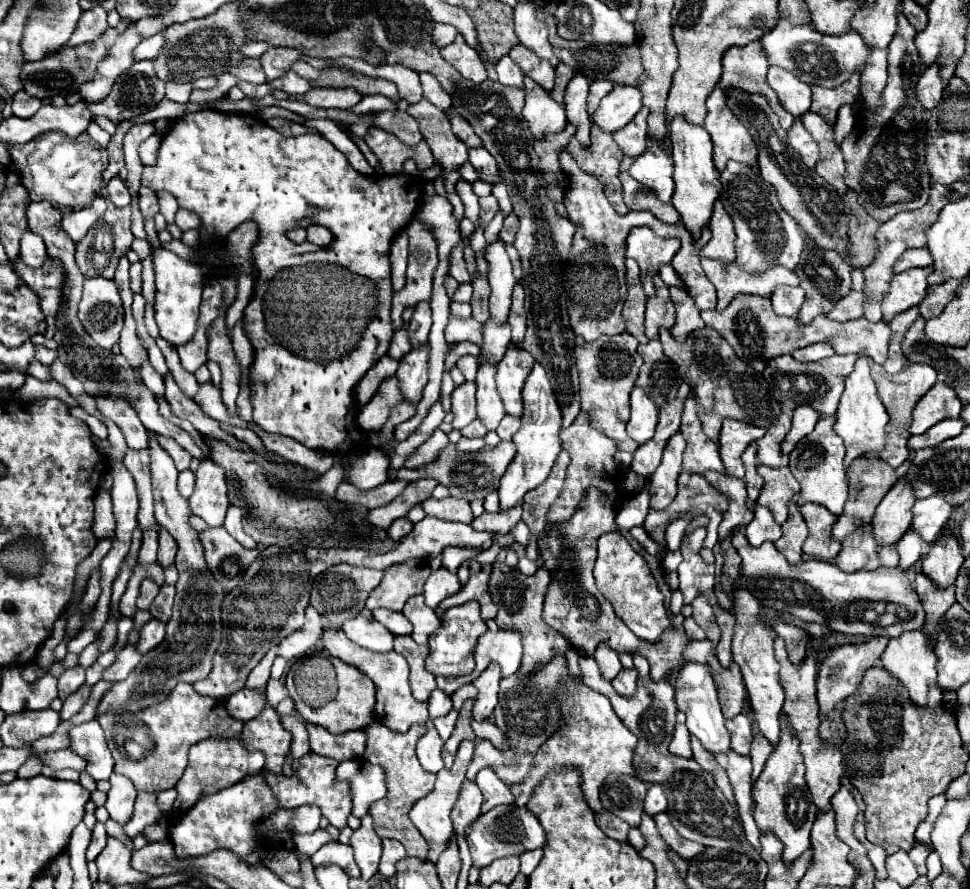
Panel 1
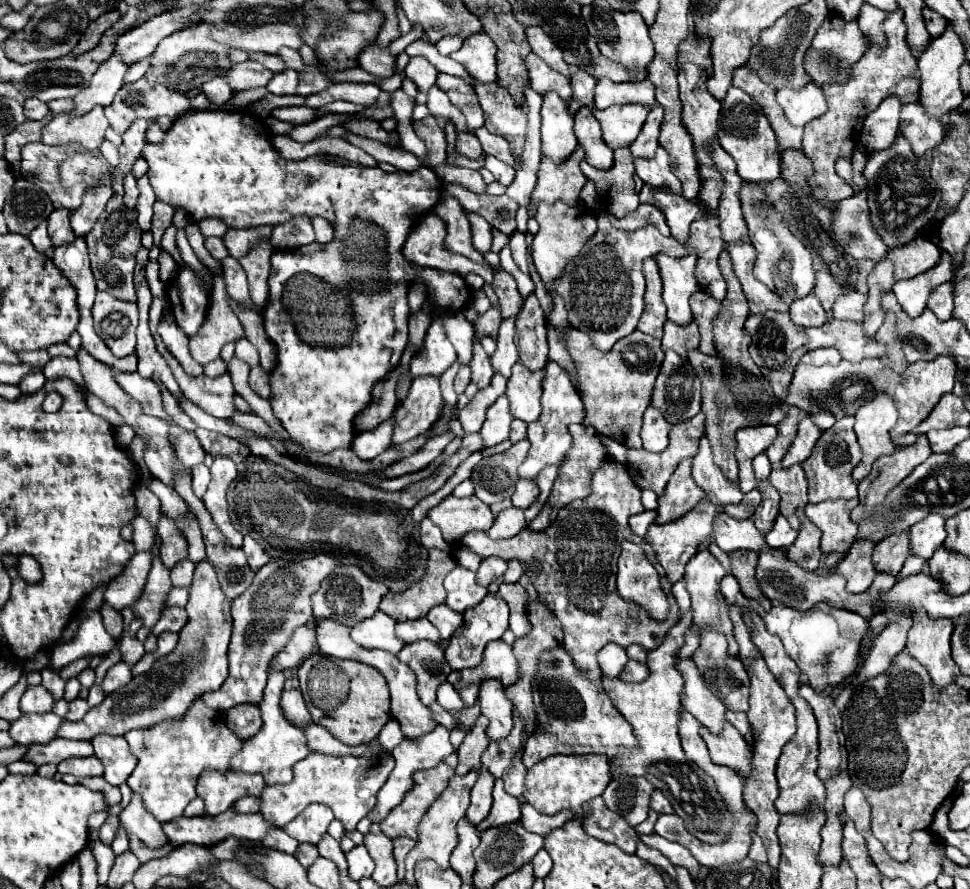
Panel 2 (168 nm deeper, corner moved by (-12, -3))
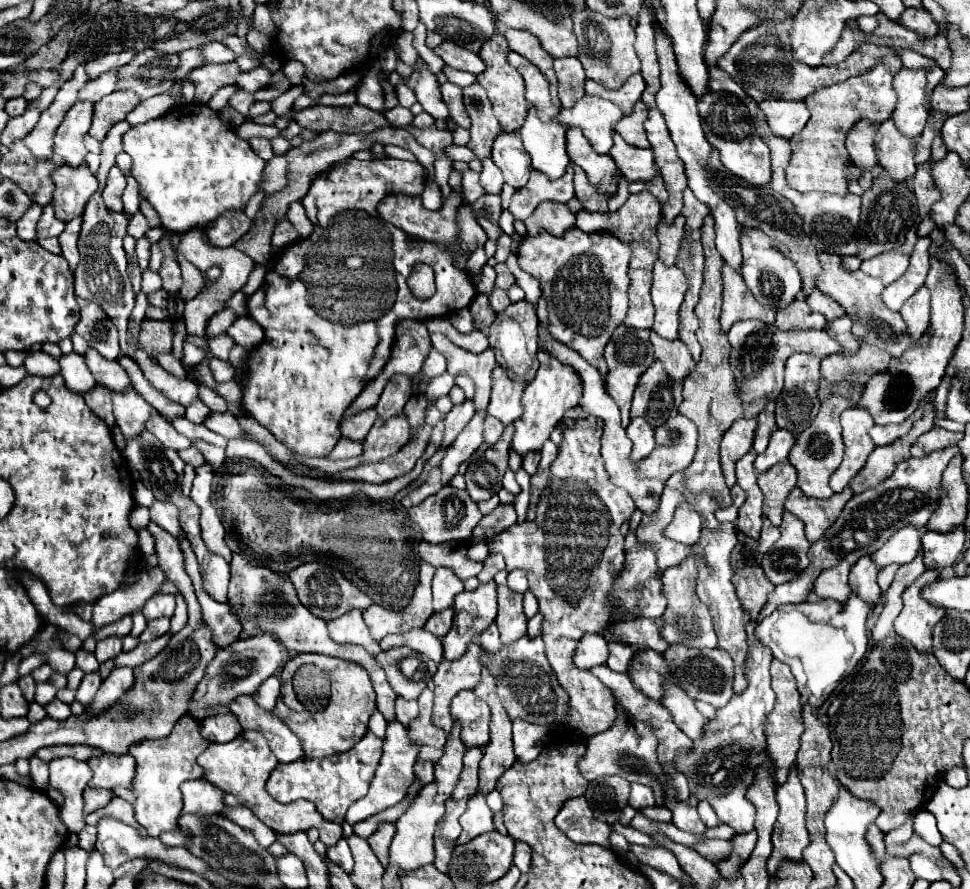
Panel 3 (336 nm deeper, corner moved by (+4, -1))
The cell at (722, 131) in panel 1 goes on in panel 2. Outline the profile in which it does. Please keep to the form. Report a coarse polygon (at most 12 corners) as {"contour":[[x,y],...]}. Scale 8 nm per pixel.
{"contour":[[732,86],[718,142],[754,184],[780,178],[762,108]]}

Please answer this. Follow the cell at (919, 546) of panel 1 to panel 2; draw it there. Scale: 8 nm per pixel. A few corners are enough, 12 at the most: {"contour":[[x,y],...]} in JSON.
{"contour":[[916,556],[904,562],[900,576],[918,574],[924,564],[924,560]]}

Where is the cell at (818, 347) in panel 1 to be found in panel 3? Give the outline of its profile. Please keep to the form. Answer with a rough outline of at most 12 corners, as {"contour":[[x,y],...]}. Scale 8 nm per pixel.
{"contour":[[792,354],[776,424],[806,430],[820,410],[820,358]]}

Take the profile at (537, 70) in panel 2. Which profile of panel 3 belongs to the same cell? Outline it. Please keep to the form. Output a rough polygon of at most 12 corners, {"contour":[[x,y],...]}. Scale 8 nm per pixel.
{"contour":[[516,52],[508,62],[526,82],[526,100],[540,120],[560,112],[552,104],[546,76]]}

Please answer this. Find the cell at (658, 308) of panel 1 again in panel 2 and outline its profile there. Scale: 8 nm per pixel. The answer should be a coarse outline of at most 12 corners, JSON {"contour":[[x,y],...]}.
{"contour":[[694,322],[688,326],[664,324],[664,350],[674,350],[682,360],[700,346]]}

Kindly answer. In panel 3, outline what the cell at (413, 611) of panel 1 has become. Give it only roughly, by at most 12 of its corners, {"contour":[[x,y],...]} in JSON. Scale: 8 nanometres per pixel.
{"contour":[[452,608],[434,612],[424,630],[442,636],[452,628]]}

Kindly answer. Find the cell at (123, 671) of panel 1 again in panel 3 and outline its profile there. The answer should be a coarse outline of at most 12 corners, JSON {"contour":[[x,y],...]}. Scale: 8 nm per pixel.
{"contour":[[88,672],[76,700],[88,706],[102,684],[100,672]]}

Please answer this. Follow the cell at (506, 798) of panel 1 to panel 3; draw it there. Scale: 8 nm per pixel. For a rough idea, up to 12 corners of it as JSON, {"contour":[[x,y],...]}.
{"contour":[[484,792],[468,800],[460,816],[462,834],[468,842],[494,830],[494,812]]}

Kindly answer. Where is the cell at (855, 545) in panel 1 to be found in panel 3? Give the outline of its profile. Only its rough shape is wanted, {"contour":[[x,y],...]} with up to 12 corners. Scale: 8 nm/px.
{"contour":[[840,560],[814,582],[816,596],[848,600],[850,564]]}

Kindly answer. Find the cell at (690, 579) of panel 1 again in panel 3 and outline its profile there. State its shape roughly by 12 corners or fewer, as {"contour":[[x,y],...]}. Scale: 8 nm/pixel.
{"contour":[[690,554],[662,574],[668,644],[716,648]]}

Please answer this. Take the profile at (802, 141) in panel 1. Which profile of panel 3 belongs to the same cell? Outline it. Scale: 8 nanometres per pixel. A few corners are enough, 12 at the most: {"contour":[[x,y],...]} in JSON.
{"contour":[[892,70],[808,96],[790,140],[790,188],[848,192],[860,178],[844,146],[860,118],[880,124],[898,100]]}

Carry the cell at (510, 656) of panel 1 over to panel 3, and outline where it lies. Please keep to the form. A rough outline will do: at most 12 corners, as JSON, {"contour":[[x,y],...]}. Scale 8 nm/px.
{"contour":[[480,646],[434,674],[432,722],[452,728],[450,702],[480,682]]}

